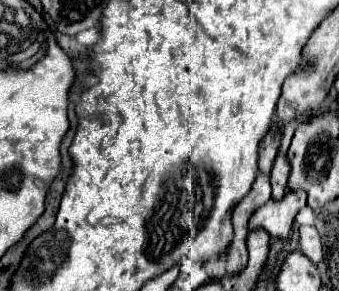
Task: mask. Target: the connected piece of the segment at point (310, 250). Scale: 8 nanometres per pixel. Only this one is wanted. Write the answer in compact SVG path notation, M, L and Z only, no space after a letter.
M300 226L300 252L310 258L310 262L318 264L322 260L322 244L314 226Z

